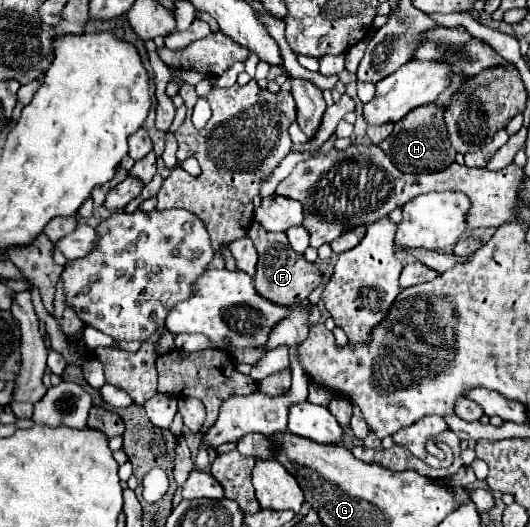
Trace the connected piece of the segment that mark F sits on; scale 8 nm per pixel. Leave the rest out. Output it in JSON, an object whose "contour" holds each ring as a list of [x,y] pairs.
{"contour":[[[251,226],[247,234],[255,242],[255,248],[259,252],[255,274],[255,288],[259,290],[259,294],[265,294],[265,298],[271,298],[273,302],[279,302],[283,306],[289,306],[307,300],[307,296],[321,284],[323,274],[319,272],[317,262],[307,262],[303,254],[297,254],[289,246],[285,232],[267,232],[263,226]]]}

